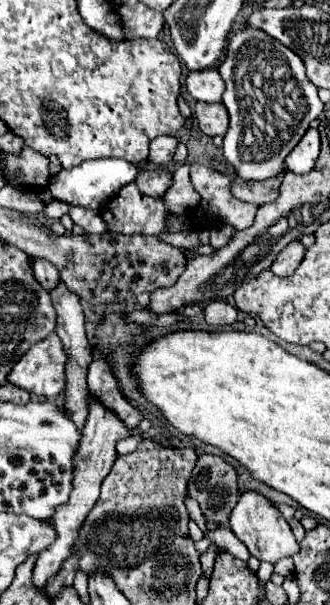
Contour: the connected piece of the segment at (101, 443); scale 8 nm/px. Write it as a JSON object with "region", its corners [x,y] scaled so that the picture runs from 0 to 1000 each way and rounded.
{"region":[[[267,651],[267,691],[261,691],[261,704],[248,714],[255,714],[255,724],[248,724],[242,747],[230,757],[224,810],[212,817],[206,833],[176,836],[170,850],[158,853],[158,866],[164,866],[176,886],[139,909],[121,912],[121,919],[109,926],[103,955],[97,955],[109,972],[133,972],[133,965],[176,949],[176,942],[188,939],[188,929],[212,919],[212,909],[236,889],[236,876],[242,876],[255,856],[267,853],[267,846],[279,843],[279,836],[291,833],[291,826],[303,820],[303,800],[352,760],[352,734],[358,734],[358,727],[394,721],[394,707],[333,674],[309,671],[309,664],[285,651]]]}

